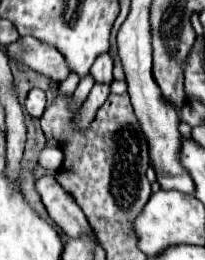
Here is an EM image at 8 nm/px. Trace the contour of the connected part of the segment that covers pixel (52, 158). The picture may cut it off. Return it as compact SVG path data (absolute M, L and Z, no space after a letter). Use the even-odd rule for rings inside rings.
M45 148L39 156L39 164L43 168L59 170L63 166L63 150L61 148Z

